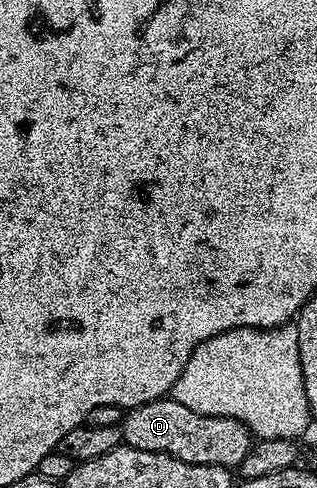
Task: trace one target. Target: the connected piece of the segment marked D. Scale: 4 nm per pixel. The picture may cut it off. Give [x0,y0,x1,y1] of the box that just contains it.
[120,396,252,468]

